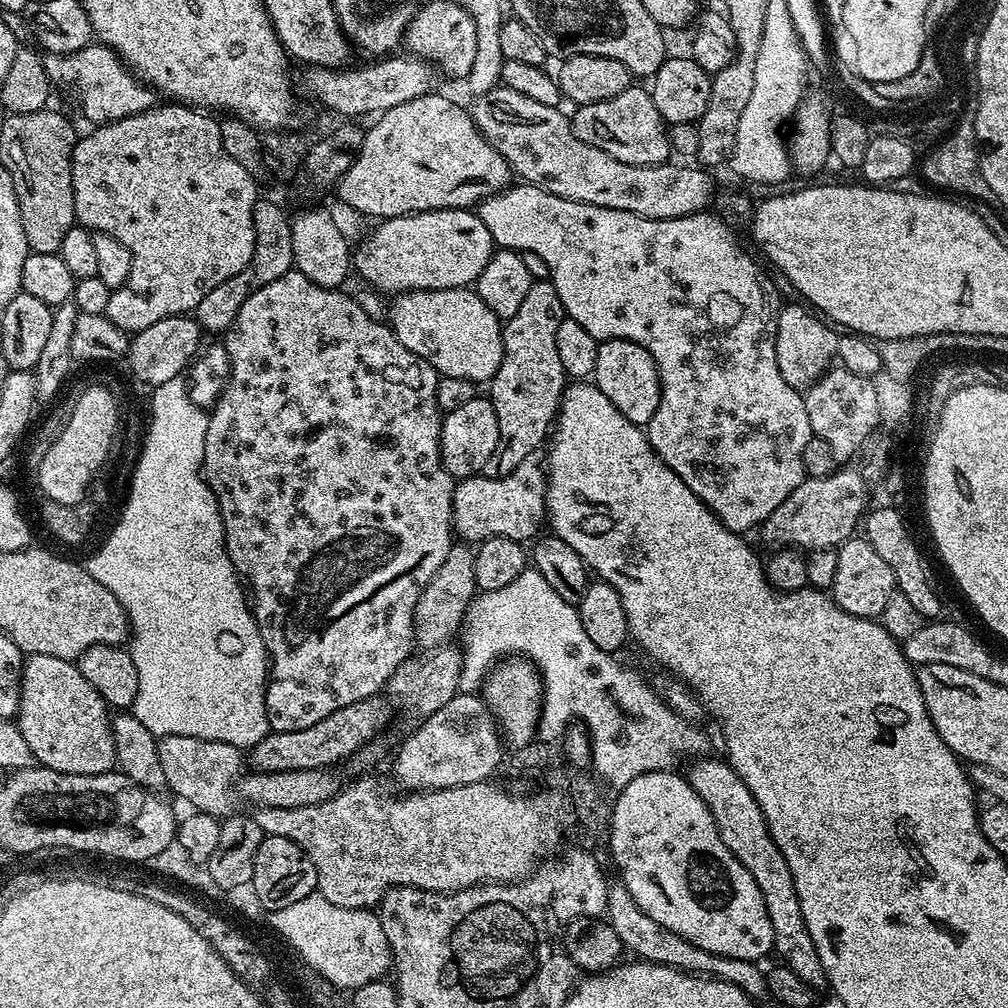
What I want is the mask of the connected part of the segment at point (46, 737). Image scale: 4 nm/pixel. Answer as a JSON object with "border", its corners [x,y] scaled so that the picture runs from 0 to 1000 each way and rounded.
{"border":[[[34,649],[24,656],[20,664],[20,705],[18,721],[26,740],[36,749],[36,758],[58,764],[70,770],[96,770],[116,761],[111,710],[107,697],[85,673],[76,665],[74,658],[62,653],[50,653],[50,649]]]}

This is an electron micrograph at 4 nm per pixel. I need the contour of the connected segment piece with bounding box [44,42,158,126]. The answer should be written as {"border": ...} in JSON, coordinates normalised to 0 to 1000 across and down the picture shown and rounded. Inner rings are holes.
{"border":[[[92,42],[86,44],[81,50],[69,52],[64,56],[59,56],[53,52],[44,56],[46,73],[52,78],[53,84],[63,87],[72,87],[75,90],[75,99],[79,102],[79,111],[88,119],[88,124],[98,125],[108,123],[114,119],[120,119],[126,115],[132,115],[138,111],[145,110],[156,102],[157,95],[148,84],[144,83],[134,71],[128,69],[121,63],[118,54],[106,44]]]}

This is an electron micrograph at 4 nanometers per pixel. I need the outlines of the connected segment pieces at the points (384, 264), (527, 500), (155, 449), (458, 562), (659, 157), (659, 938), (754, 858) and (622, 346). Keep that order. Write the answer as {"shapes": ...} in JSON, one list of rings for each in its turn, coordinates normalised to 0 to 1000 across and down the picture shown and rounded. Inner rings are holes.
{"shapes":[[[[436,206],[426,210],[412,210],[406,214],[387,214],[376,219],[366,238],[361,238],[351,246],[351,270],[357,273],[366,287],[378,292],[396,292],[406,288],[426,290],[443,286],[462,286],[471,283],[472,278],[482,268],[490,243],[482,220],[471,209],[462,206]]],[[[532,454],[518,457],[501,472],[473,470],[459,473],[448,485],[448,527],[460,538],[475,538],[487,532],[527,537],[542,520],[540,495],[543,485],[541,461],[537,457],[535,460]]],[[[182,374],[156,381],[150,389],[152,391],[149,399],[149,421],[137,460],[131,466],[134,479],[127,482],[127,494],[117,518],[99,546],[95,547],[88,557],[86,556],[85,563],[95,576],[100,577],[101,581],[117,593],[119,600],[127,610],[129,624],[127,639],[133,653],[133,661],[137,661],[137,692],[133,692],[129,706],[156,732],[185,728],[192,732],[224,736],[241,743],[243,740],[260,736],[260,732],[264,732],[264,728],[268,724],[262,695],[262,684],[268,670],[268,652],[262,645],[262,634],[254,619],[253,610],[247,598],[245,601],[242,595],[240,587],[242,583],[237,568],[228,558],[226,547],[222,541],[222,519],[218,513],[218,503],[214,491],[210,488],[205,476],[202,475],[203,435],[207,412],[203,406],[195,404],[187,393],[186,378]]],[[[449,539],[446,550],[442,550],[442,558],[435,562],[435,569],[427,573],[427,577],[419,585],[409,610],[409,620],[413,622],[412,638],[428,645],[445,638],[448,630],[457,626],[460,610],[464,602],[474,590],[472,574],[470,573],[471,547],[463,539]]],[[[628,85],[617,89],[617,93],[609,93],[609,97],[605,97],[601,101],[589,101],[588,103],[576,103],[570,108],[571,112],[566,112],[567,128],[569,133],[573,133],[573,137],[577,137],[577,141],[581,141],[585,145],[593,145],[593,149],[601,149],[601,153],[605,153],[609,157],[613,157],[613,161],[621,161],[622,163],[657,163],[664,158],[665,148],[663,145],[663,127],[657,116],[653,113],[653,105],[649,105],[646,90],[642,86],[634,87]]],[[[611,875],[603,883],[603,904],[605,916],[613,927],[613,931],[619,936],[624,945],[630,946],[634,951],[644,952],[647,956],[660,956],[666,960],[676,960],[678,964],[686,964],[691,968],[708,968],[712,972],[719,972],[728,978],[732,978],[742,988],[756,990],[762,988],[762,973],[759,965],[754,964],[755,957],[745,952],[733,952],[732,950],[720,950],[712,946],[704,946],[704,942],[696,942],[681,931],[669,927],[669,923],[661,923],[661,919],[653,919],[645,907],[641,907],[625,891],[618,877]]],[[[694,752],[687,763],[681,766],[685,780],[700,796],[706,806],[708,815],[712,819],[712,827],[716,827],[716,835],[720,835],[720,843],[744,863],[748,875],[752,875],[752,883],[756,883],[756,895],[760,895],[760,907],[764,907],[764,919],[768,923],[766,939],[769,947],[774,947],[777,955],[800,978],[807,982],[821,980],[821,971],[815,962],[815,950],[812,950],[812,941],[808,938],[808,931],[804,931],[804,923],[800,923],[800,911],[796,911],[796,899],[792,899],[792,887],[788,883],[788,871],[784,867],[784,859],[780,859],[780,851],[776,851],[776,843],[768,835],[762,822],[760,812],[756,808],[756,800],[748,796],[748,788],[740,784],[740,776],[732,772],[732,768],[723,760],[721,753],[702,754]]],[[[597,337],[593,340],[593,359],[587,368],[589,380],[613,408],[627,421],[642,423],[649,415],[655,398],[655,368],[651,366],[649,355],[637,343],[624,337]]]]}

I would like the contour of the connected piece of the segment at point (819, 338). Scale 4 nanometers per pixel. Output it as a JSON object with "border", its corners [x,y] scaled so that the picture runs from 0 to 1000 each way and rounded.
{"border":[[[786,302],[779,303],[775,307],[770,316],[769,333],[769,355],[772,358],[772,367],[775,368],[776,375],[793,389],[801,388],[802,384],[824,364],[832,337],[832,332],[826,324],[799,303],[796,304]]]}

